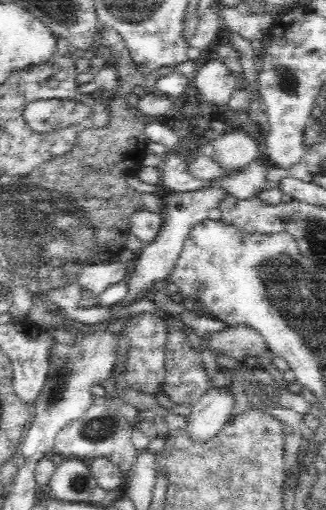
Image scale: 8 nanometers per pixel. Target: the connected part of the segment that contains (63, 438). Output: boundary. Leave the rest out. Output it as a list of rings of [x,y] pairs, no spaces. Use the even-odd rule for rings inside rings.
[[[98,400],[79,420],[70,422],[57,433],[52,451],[64,458],[76,458],[85,462],[93,457],[109,457],[119,467],[123,478],[127,478],[139,453],[131,442],[134,430],[137,429],[129,424],[116,402],[105,404]]]

